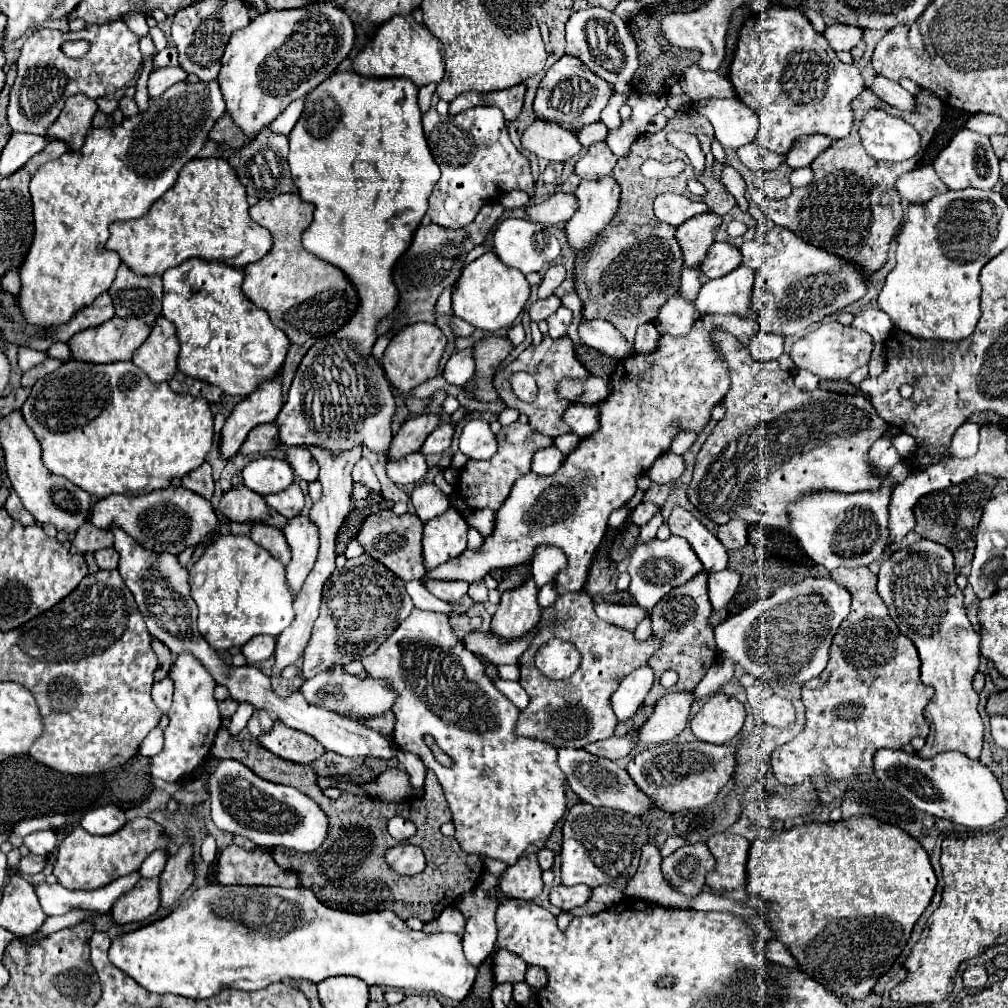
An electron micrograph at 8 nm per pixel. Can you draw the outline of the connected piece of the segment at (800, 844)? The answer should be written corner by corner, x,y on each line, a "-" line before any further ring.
852,816
852,818
840,820
840,822
800,824
800,826
794,826
790,830
780,832
778,836
772,836
772,838
758,838
750,848
748,886
746,886
746,890
752,894
752,900
748,900
748,906
762,910
760,908
762,902
770,904
768,914
766,914
768,924
776,932
776,938
788,946
788,950
796,958
802,972
810,974
810,978
824,984
826,990
830,990
830,992
834,992
838,996
846,996
846,998
852,998
852,1000
862,1000
872,992
876,980
892,968
892,964
900,956
902,948
906,946
916,920
920,918
920,914
926,910
926,906
930,904
930,900
934,896
936,874
932,870
932,864
930,864
930,858
928,858
924,846
920,846
920,842
916,842
908,832
904,832
904,830
892,826
892,824
880,822
880,820
872,818
872,816

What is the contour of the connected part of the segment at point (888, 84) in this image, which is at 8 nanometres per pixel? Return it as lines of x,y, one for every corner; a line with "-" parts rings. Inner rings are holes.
876,74
868,86
880,100
888,102
890,106
910,112
914,110
914,96
910,92
906,92
898,82
892,82
888,78
882,78
880,74

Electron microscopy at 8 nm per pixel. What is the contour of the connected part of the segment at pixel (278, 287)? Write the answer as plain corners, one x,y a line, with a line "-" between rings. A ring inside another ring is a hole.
280,194
272,200
260,200
250,206
250,218
270,230
274,246
262,260
244,268
242,292
254,306
270,314
274,326
278,326
292,344
320,340
340,330
360,304
356,288
340,268
304,250
302,232
310,226
312,214
314,204
304,202
300,194

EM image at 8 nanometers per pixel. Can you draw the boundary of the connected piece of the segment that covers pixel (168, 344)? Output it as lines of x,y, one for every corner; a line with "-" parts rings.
162,316
152,326
146,342
134,352
132,362
142,368
152,382
160,384
174,376
178,348
176,328
172,328
172,324

